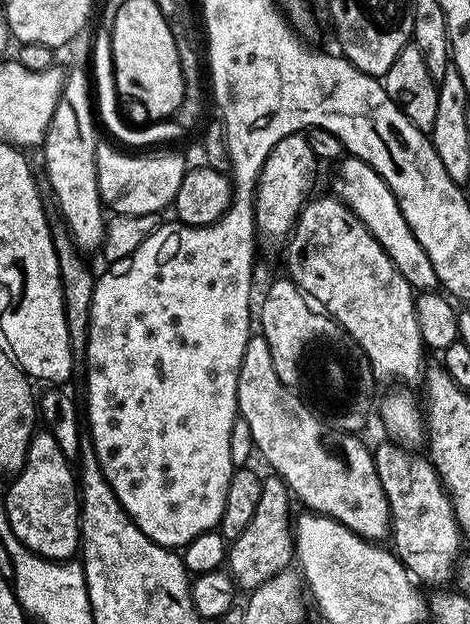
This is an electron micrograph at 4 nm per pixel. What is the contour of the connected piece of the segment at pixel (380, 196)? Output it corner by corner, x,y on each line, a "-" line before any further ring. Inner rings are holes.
345,156
335,163
336,175
332,178
332,186
335,197
344,202
366,224
368,231
382,244
382,248
390,256
390,260
398,268
398,272
409,284
412,285
413,291
432,292
437,289
438,283
434,264
430,264
430,256
426,256
426,251
422,249
422,244
418,244
418,239
410,232
406,224
406,216
398,208
398,200
394,192
360,158

